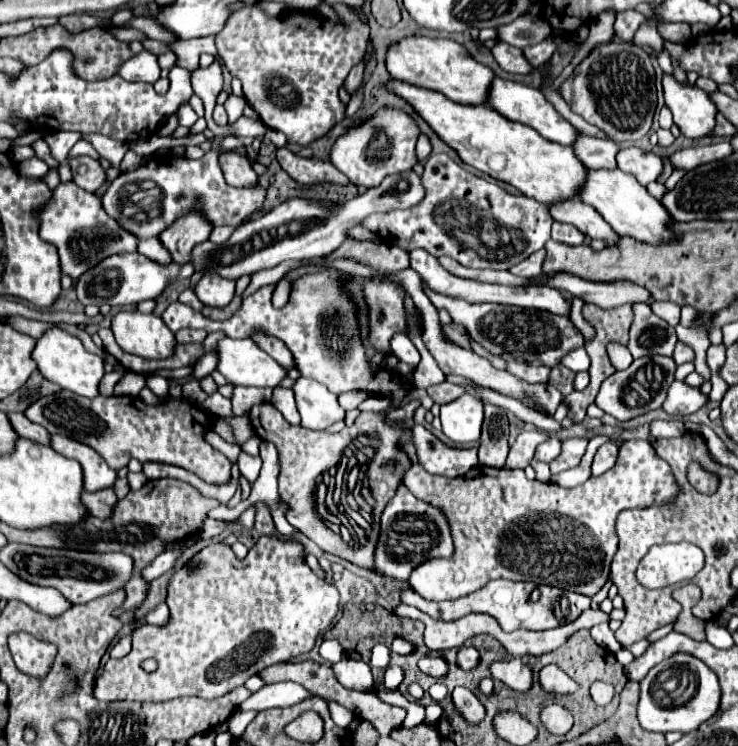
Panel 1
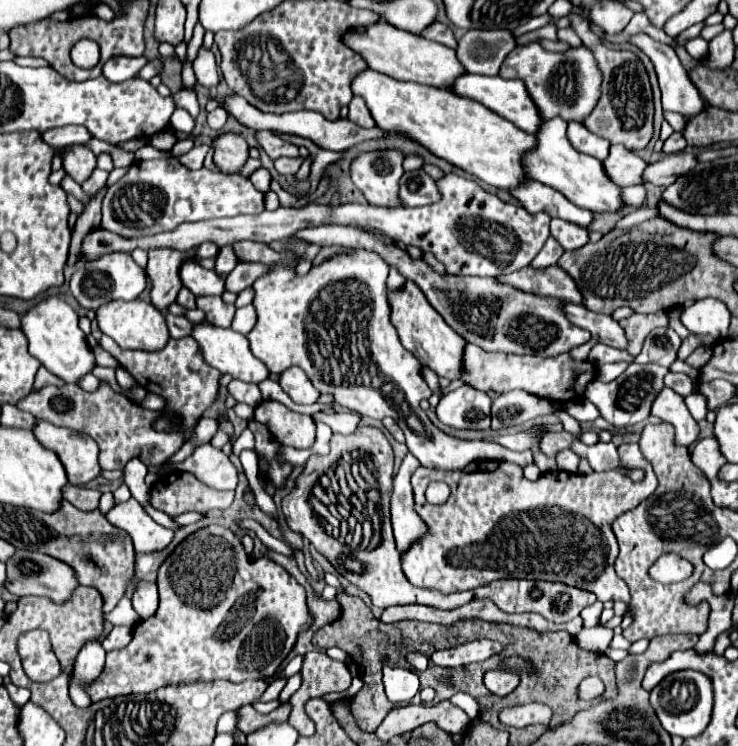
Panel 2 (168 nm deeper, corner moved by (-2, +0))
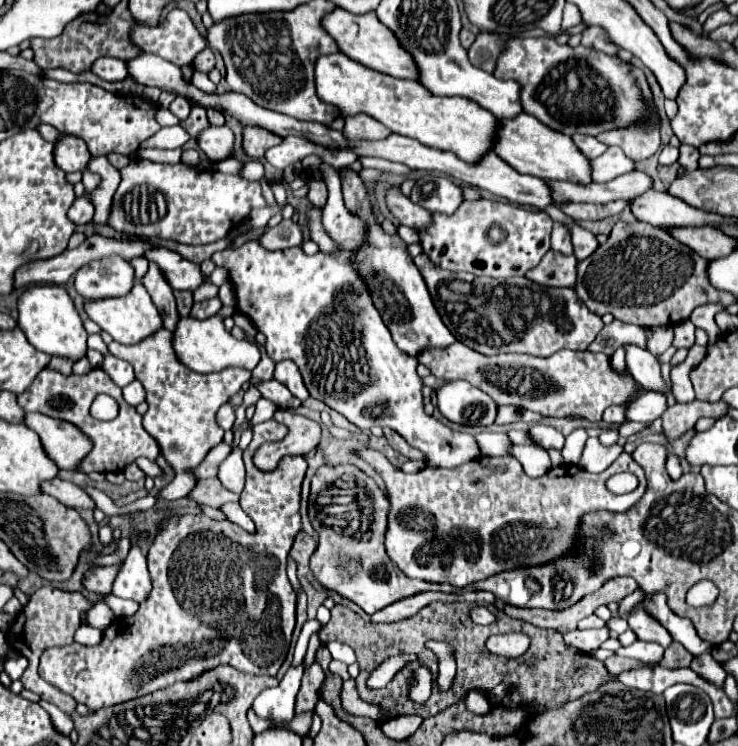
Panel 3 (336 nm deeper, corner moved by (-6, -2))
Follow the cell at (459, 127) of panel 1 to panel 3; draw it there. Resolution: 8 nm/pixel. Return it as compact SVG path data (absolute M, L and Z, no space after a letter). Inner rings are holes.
M343 53L321 55L315 61L315 89L319 99L337 107L343 117L365 113L381 121L397 135L417 139L427 147L453 151L467 163L479 161L487 151L493 149L497 119L483 107L463 97L437 97L411 79L395 79L367 69Z

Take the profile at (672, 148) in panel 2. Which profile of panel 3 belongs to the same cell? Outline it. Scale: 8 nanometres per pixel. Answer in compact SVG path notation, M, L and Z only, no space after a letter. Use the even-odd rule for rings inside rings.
M681 145L681 157L679 163L685 169L685 174L691 173L697 169L697 159L699 159L699 151L691 145Z

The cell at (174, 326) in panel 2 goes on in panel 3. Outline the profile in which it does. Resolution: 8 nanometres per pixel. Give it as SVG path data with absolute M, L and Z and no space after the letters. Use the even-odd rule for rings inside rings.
M155 263L149 265L149 271L143 275L141 283L145 285L147 293L151 295L155 307L159 309L159 315L163 319L163 327L169 331L175 331L175 325L179 321L179 313L175 307L175 297L171 293L173 289L163 279L163 273L159 271L159 267L155 267Z

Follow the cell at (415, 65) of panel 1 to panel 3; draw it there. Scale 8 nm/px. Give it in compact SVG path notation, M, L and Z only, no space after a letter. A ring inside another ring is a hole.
M335 7L327 15L323 15L321 27L335 39L339 51L343 55L347 55L349 59L353 59L353 61L357 61L357 63L361 63L373 71L391 75L391 77L417 79L417 67L415 67L411 55L399 45L397 37L377 19L375 13L355 15L355 13L349 13L349 11Z

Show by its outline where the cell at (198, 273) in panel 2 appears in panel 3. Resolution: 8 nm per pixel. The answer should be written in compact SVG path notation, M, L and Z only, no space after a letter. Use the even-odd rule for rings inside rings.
M155 247L151 251L147 251L147 255L143 255L147 261L155 263L157 267L161 267L167 283L171 283L173 289L185 289L185 291L193 291L197 289L205 279L201 275L199 265L183 259L179 253L163 249L163 247Z

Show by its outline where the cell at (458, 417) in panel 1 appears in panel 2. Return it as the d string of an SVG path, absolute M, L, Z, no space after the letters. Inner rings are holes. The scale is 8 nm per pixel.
M463 385L441 397L437 405L441 423L455 429L489 429L491 399L469 385Z

